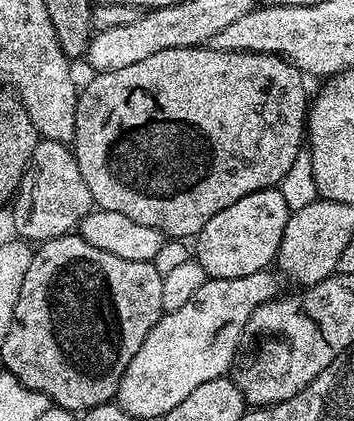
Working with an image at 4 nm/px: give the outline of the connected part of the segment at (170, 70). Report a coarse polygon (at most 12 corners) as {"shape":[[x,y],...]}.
{"shape":[[159,50],[80,89],[100,211],[193,238],[280,185],[306,77]]}

